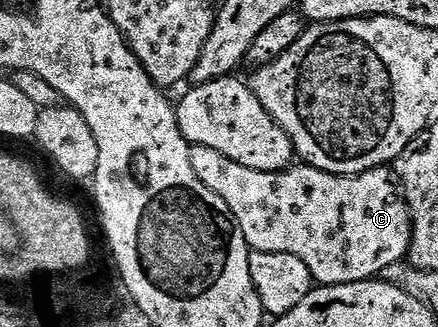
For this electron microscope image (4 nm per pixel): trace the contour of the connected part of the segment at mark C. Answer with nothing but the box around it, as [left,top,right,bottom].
[189,146,410,285]

